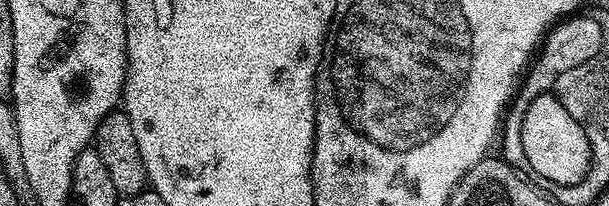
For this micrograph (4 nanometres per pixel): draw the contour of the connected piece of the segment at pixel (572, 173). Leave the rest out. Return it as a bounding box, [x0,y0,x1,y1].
[524,94,591,184]

